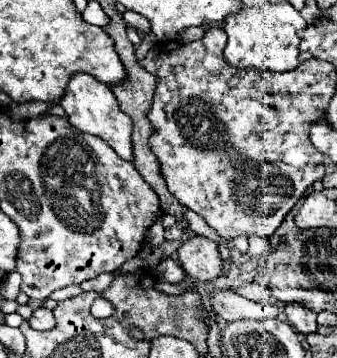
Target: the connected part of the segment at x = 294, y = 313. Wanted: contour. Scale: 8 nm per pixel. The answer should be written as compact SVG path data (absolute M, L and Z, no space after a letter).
M291 303L291 305L284 306L285 313L287 313L287 321L303 335L309 335L309 333L315 333L319 331L317 327L317 321L315 321L315 313L297 305L297 303Z

